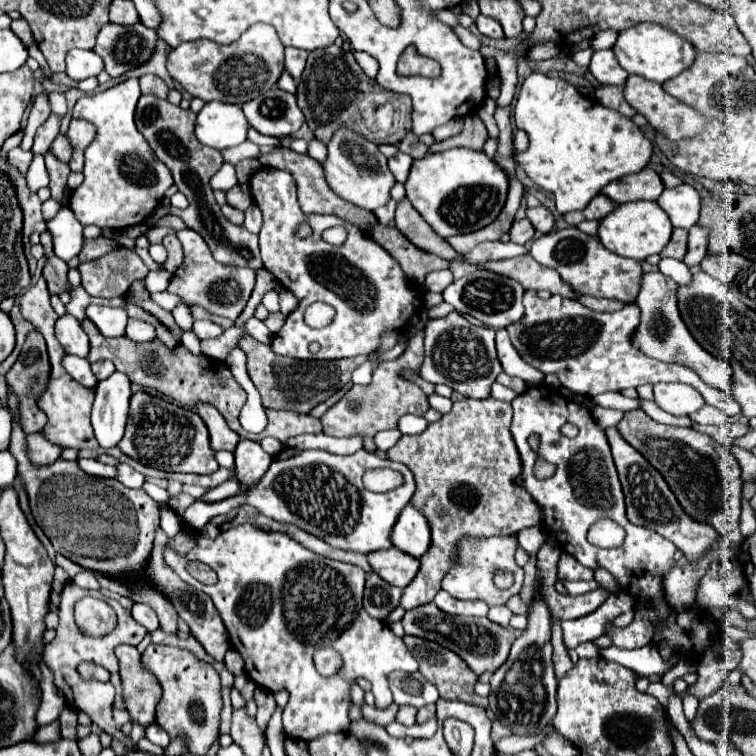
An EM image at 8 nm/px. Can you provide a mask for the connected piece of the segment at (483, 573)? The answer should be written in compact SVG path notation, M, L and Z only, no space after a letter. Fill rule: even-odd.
M462 536L458 540L458 558L452 562L452 567L442 580L442 590L450 596L460 600L484 600L488 606L502 606L508 602L510 596L518 594L524 582L524 570L514 562L516 552L516 538L514 536L494 536L494 538L476 538L476 536ZM496 568L514 572L514 586L510 590L498 590L492 582L492 572Z

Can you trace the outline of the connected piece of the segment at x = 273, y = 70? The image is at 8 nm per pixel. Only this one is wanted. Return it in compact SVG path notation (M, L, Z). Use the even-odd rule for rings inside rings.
M268 24L252 26L232 44L216 44L212 40L192 40L180 44L168 56L168 72L182 88L204 102L230 102L244 104L264 90L270 90L284 70L284 46L276 30Z

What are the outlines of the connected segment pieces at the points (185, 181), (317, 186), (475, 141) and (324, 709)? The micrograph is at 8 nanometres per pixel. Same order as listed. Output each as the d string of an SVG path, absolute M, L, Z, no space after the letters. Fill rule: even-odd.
M140 96L138 100L138 108L136 108L138 130L148 140L158 160L162 160L170 168L178 190L186 194L186 198L190 200L190 206L186 210L174 210L172 214L178 214L186 222L186 226L196 230L206 240L212 256L218 262L228 266L258 270L262 268L258 236L250 234L244 226L230 224L222 216L220 206L216 204L212 190L208 186L210 176L222 166L222 156L218 150L198 142L198 138L194 136L194 122L196 122L196 114L192 110L182 110L180 106L174 106L168 100L160 100L156 96Z
M274 148L270 154L266 156L260 156L258 158L264 166L272 166L272 168L278 168L278 170L284 170L284 172L290 172L296 180L296 186L298 186L298 202L300 202L300 208L304 210L304 214L332 214L332 216L338 216L346 222L352 222L354 226L358 226L360 230L368 232L368 226L376 226L376 218L372 212L368 210L360 210L358 206L352 206L348 202L344 202L342 198L338 198L328 182L326 182L326 176L324 176L324 168L322 164L318 164L314 158L310 158L308 154L296 154L292 152L290 148Z
M468 114L464 130L456 138L448 138L444 142L434 142L430 146L430 152L440 152L440 150L456 148L456 146L464 146L464 148L472 148L472 150L482 150L486 138L488 138L488 132L486 132L484 122L478 118L478 114Z
M240 524L234 526L222 534L218 534L214 540L208 536L200 534L200 542L182 557L170 546L164 550L164 560L172 566L172 570L188 584L200 588L206 592L228 634L232 648L238 650L246 662L246 672L248 676L262 688L276 692L276 690L288 690L290 700L286 708L282 710L282 722L284 722L284 732L290 738L302 738L306 742L320 738L328 732L348 732L348 710L350 710L350 686L366 676L372 684L372 694L376 698L376 708L388 708L392 704L392 692L388 688L386 676L394 670L404 670L404 672L418 672L418 662L412 658L408 648L404 646L402 638L398 638L390 626L382 620L376 620L366 614L362 608L362 592L364 592L364 580L366 572L358 566L336 562L322 558L286 534L280 532L264 532L254 528L252 524ZM187 560L202 560L206 562L216 574L218 582L214 586L204 586L196 582L188 572L186 572ZM320 648L332 648L336 650L344 664L340 672L332 676L322 676L316 666L314 666L314 652Z

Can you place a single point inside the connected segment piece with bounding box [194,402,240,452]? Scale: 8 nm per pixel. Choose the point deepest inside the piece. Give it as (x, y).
(221, 437)

